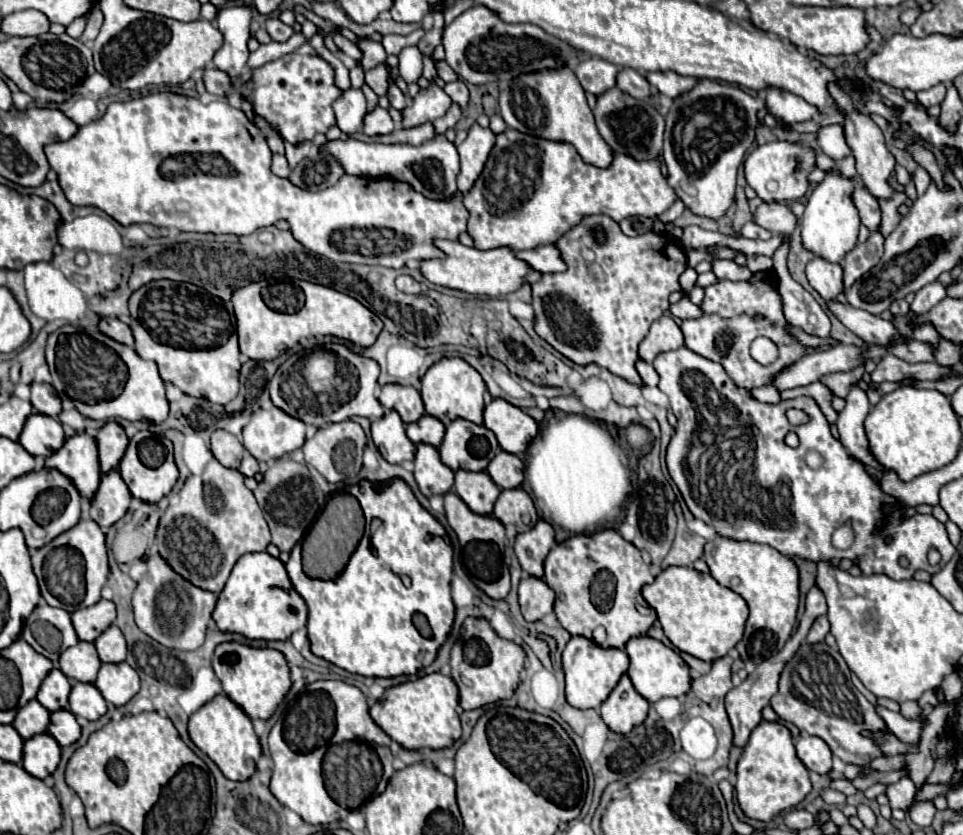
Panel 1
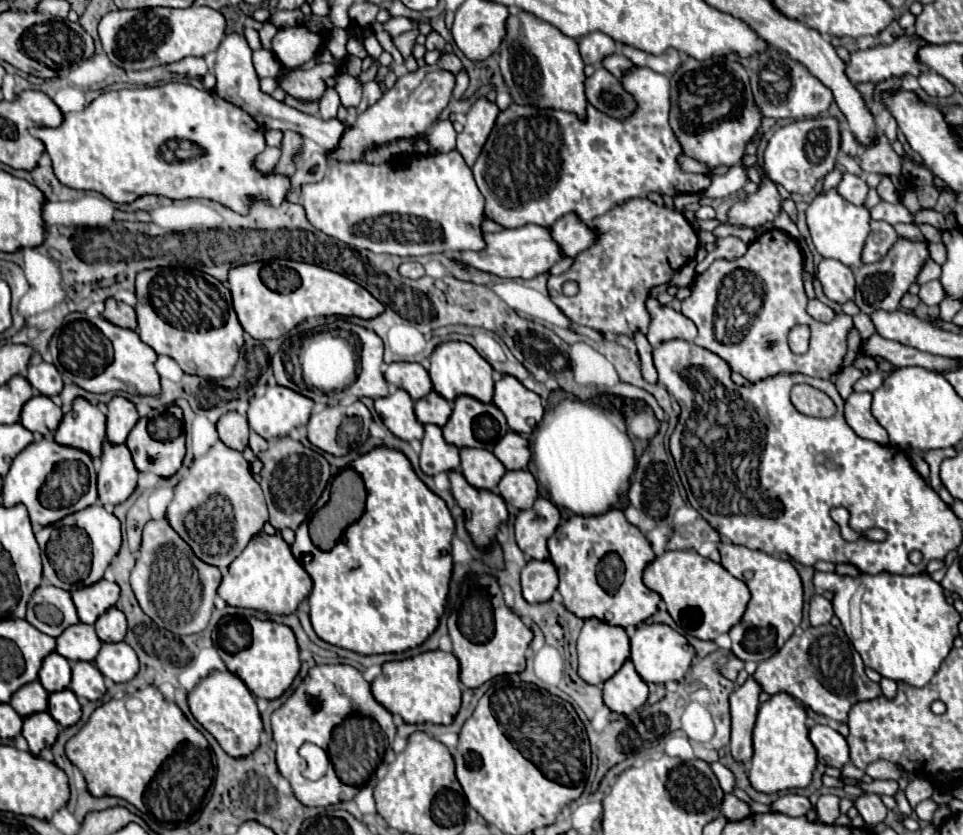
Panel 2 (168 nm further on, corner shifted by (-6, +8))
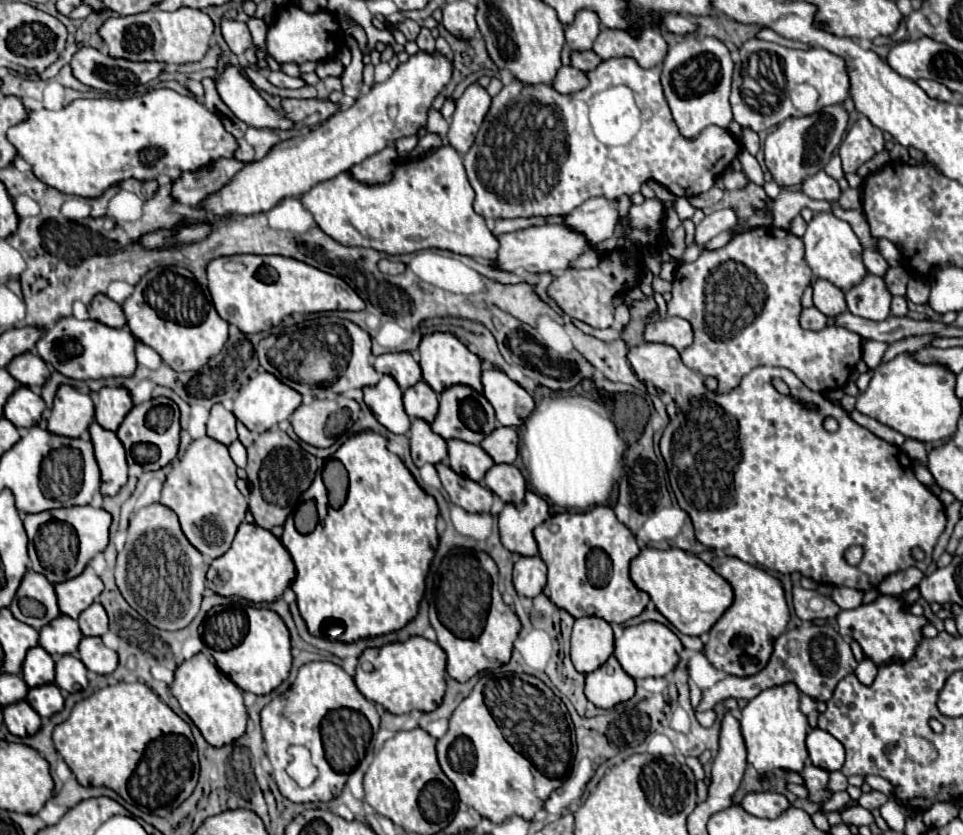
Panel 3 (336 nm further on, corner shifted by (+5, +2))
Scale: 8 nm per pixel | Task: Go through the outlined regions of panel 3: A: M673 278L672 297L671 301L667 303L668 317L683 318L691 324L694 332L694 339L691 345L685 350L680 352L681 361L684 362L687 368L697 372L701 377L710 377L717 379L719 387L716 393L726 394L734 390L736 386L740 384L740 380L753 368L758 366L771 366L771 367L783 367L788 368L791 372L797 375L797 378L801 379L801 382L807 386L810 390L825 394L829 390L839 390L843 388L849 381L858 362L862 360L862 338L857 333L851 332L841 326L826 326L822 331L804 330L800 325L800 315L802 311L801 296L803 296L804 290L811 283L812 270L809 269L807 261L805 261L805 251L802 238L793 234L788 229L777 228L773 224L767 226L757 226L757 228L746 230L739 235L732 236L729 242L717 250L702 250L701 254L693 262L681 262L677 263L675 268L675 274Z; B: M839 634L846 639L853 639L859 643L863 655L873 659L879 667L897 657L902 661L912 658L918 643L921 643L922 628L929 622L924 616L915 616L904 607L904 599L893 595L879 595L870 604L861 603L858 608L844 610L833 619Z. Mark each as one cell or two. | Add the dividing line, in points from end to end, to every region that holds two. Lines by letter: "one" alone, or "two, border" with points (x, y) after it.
A: one
B: one

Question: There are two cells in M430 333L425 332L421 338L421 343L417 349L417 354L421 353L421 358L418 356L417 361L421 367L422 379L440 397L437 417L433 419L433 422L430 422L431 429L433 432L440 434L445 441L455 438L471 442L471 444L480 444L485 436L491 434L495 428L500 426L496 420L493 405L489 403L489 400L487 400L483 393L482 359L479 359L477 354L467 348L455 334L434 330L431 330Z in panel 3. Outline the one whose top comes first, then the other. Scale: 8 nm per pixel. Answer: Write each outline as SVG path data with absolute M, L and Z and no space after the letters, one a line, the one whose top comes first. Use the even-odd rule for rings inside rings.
M434 330L430 333L423 334L417 349L417 354L421 353L421 358L418 356L417 361L421 367L422 379L433 388L437 395L442 394L445 388L454 384L465 384L465 386L473 387L473 390L483 392L482 359L467 348L455 334Z
M454 384L445 388L439 397L437 417L430 422L430 425L433 432L440 434L445 441L455 438L471 444L480 444L485 436L500 426L493 405L489 403L483 392L473 390L473 387Z

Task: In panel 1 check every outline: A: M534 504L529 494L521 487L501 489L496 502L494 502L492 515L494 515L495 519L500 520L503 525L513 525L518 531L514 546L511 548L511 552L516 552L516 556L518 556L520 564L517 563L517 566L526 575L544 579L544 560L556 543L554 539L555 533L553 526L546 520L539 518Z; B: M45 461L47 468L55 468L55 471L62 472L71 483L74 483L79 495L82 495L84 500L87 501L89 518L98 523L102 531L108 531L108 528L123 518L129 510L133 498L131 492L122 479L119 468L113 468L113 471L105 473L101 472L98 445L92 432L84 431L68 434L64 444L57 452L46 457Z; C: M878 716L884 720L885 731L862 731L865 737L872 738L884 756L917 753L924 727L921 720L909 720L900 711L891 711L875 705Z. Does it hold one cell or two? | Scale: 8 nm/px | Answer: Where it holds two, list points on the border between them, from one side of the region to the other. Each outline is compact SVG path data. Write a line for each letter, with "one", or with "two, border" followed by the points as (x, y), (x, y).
A: two, border (539, 518), (527, 531), (518, 533)
B: two, border (104, 474), (99, 478), (97, 490), (87, 501)
C: two, border (886, 729), (902, 741), (918, 743)

